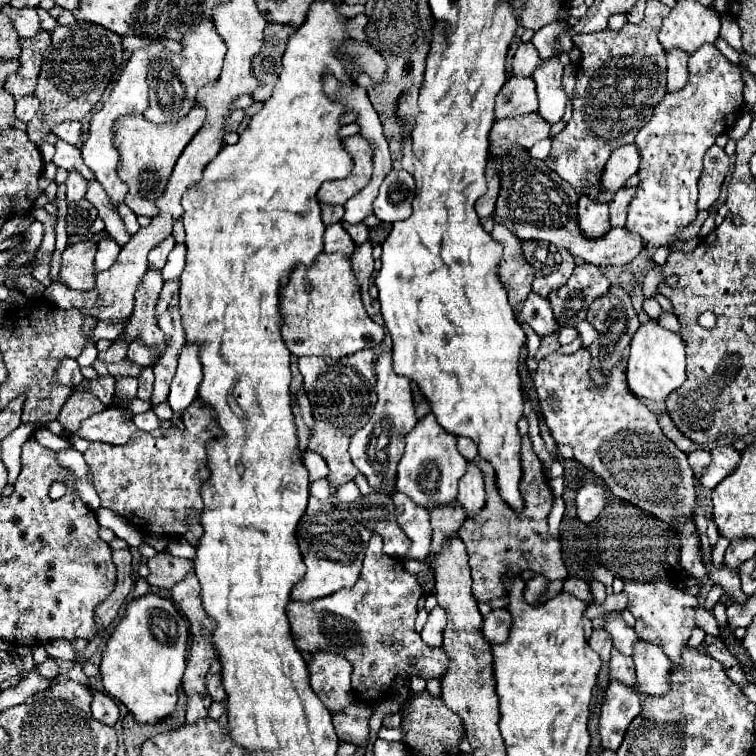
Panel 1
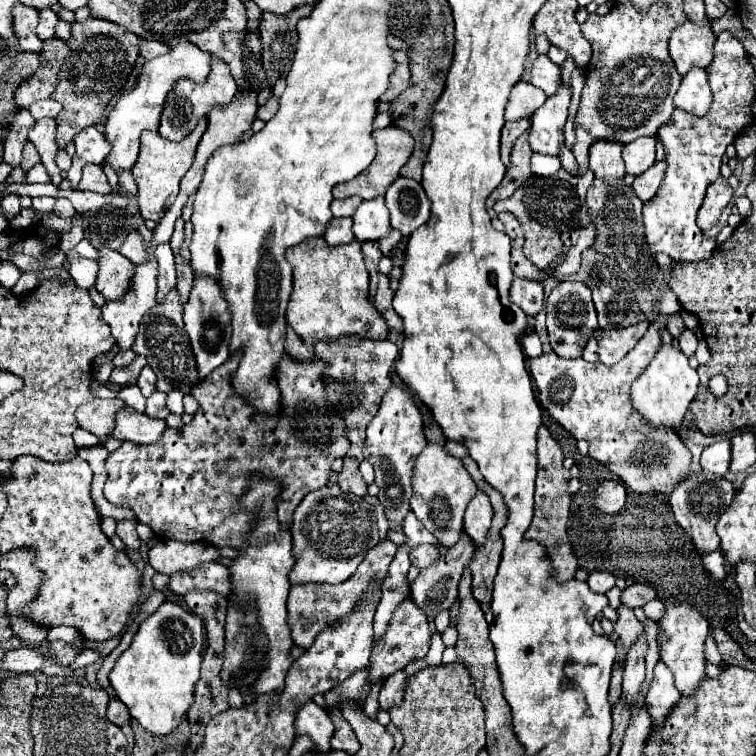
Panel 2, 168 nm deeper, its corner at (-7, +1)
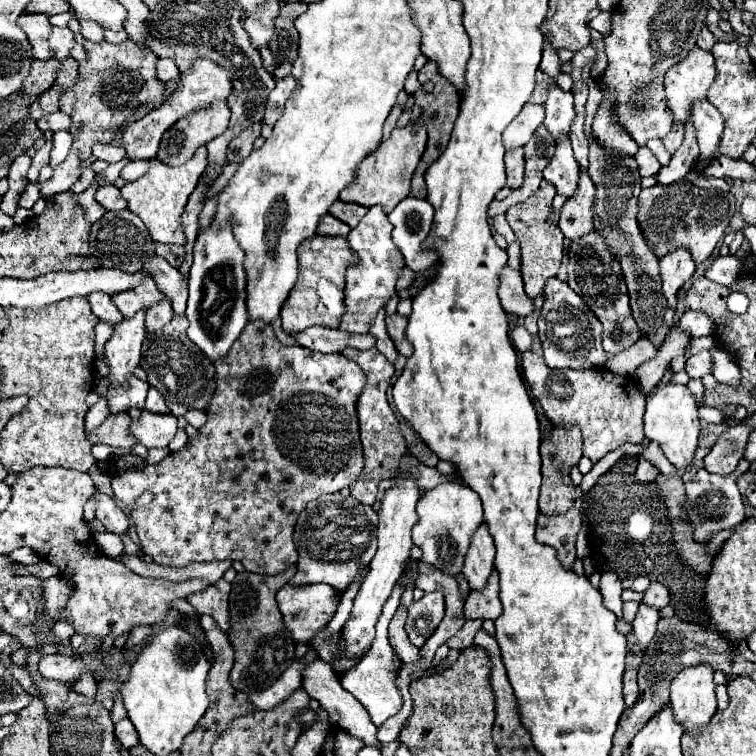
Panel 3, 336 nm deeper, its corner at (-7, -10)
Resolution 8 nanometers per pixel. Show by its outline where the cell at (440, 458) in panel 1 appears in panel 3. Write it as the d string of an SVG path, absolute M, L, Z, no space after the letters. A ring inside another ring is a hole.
M442 482L428 490L416 506L418 522L412 528L414 544L422 550L422 562L442 570L448 576L462 572L464 556L470 548L470 538L482 524L482 502L480 496L458 482Z

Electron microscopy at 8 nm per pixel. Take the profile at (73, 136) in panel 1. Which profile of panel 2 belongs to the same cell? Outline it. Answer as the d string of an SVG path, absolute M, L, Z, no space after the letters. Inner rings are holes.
M86 127L82 129L76 139L76 155L84 163L102 163L106 159L106 153L110 153L110 145L106 145L106 139L96 127Z

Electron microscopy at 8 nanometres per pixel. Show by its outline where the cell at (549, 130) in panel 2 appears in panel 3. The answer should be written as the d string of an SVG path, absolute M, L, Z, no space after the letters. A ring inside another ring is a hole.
M560 140L556 142L556 154L548 162L548 166L542 172L544 180L554 184L556 192L564 198L572 198L574 192L578 190L578 180L580 180L580 168L578 162L572 154L570 140Z

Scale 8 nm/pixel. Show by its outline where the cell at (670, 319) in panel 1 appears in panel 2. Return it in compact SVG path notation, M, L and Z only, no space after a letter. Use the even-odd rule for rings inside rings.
M684 329L684 331L678 335L678 345L680 345L680 349L690 357L690 355L694 355L694 351L696 351L698 339L696 339L696 335L694 335L690 329Z

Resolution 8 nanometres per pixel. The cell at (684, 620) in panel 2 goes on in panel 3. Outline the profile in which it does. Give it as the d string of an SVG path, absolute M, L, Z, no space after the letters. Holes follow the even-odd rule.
M708 664L684 668L670 686L672 716L684 732L698 736L716 712L716 684Z

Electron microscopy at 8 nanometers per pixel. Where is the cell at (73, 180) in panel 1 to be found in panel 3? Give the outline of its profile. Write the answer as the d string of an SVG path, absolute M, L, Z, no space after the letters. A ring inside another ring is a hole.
M94 292L94 294L88 296L88 300L90 300L92 310L96 312L96 316L98 316L100 320L108 322L110 326L118 326L118 324L124 320L124 318L120 316L120 310L114 306L114 302L112 302L110 296L106 296L106 294L102 294L102 292Z

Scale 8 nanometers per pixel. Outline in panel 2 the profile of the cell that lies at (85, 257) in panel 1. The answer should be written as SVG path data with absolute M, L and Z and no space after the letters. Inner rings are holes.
M108 247L98 249L98 275L96 275L96 289L108 299L118 299L122 293L126 293L130 285L130 269L132 263L126 261L118 251L112 251Z

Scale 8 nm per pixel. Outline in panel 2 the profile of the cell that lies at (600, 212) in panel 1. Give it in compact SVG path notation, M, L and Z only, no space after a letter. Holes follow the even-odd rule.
M596 141L590 147L590 169L594 177L606 185L620 185L626 175L620 153L622 145L614 145L612 141Z

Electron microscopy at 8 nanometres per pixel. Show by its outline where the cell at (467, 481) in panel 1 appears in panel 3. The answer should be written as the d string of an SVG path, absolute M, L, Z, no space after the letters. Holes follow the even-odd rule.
M482 524L482 528L478 528L478 532L474 534L470 552L466 554L462 568L470 590L482 590L486 586L486 580L494 570L494 552L494 540L488 534L486 524Z

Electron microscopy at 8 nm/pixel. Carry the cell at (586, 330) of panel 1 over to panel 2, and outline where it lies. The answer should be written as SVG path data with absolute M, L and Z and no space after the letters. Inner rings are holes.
M648 321L638 323L634 327L624 327L624 329L604 329L600 331L598 339L598 359L604 365L614 365L618 363L646 333Z

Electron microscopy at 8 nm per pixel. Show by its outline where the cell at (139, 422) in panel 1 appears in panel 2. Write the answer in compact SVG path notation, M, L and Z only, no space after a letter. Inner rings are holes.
M154 391L148 401L146 401L146 415L152 417L152 419L166 419L170 415L170 411L166 409L166 393L160 393L160 391Z

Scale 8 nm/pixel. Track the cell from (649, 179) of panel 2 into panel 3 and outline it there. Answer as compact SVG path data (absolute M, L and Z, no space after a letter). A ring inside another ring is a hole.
M686 122L684 130L686 130L686 138L682 146L676 150L670 164L658 170L658 184L672 184L672 182L682 180L698 160L698 142L696 142L694 124Z

